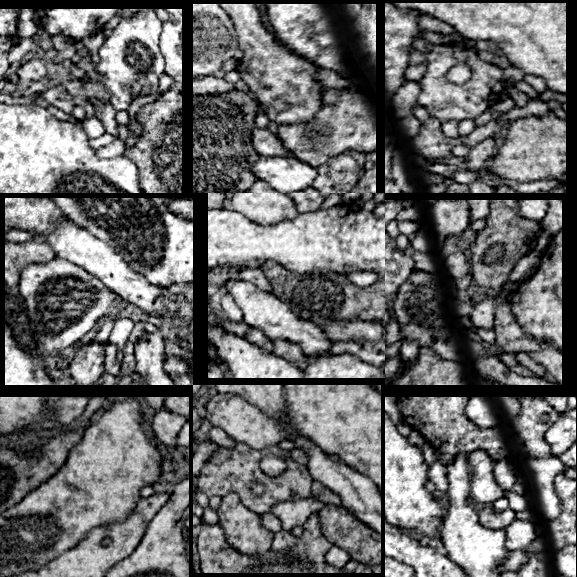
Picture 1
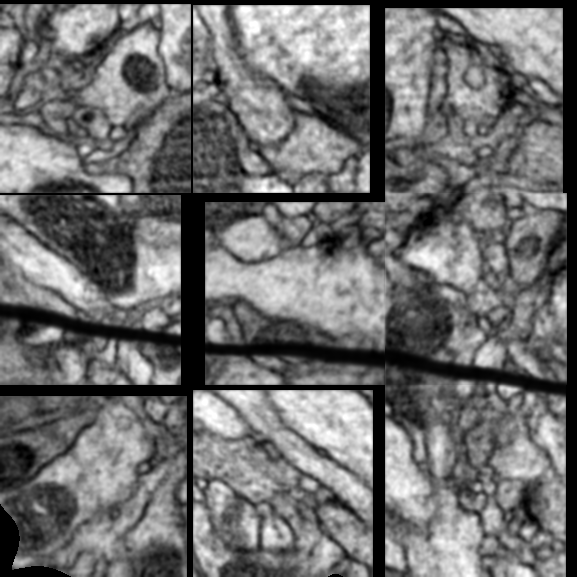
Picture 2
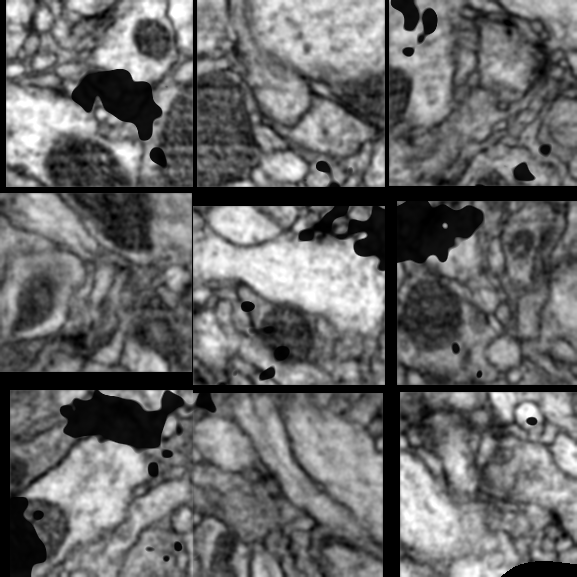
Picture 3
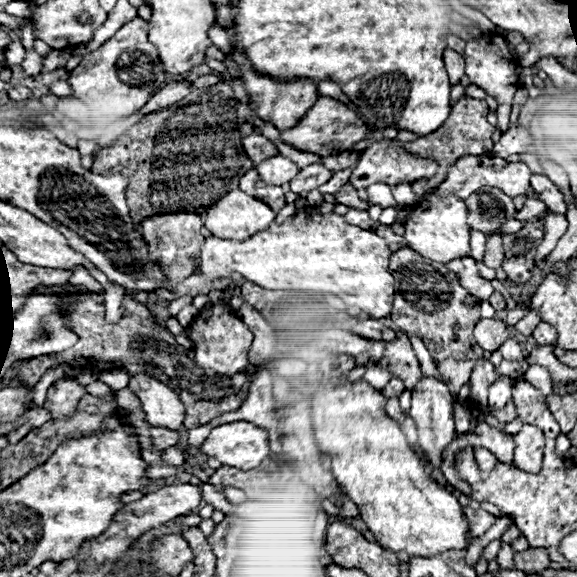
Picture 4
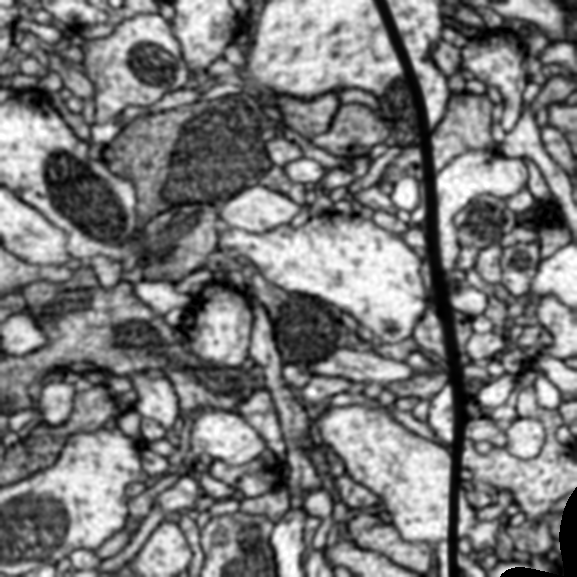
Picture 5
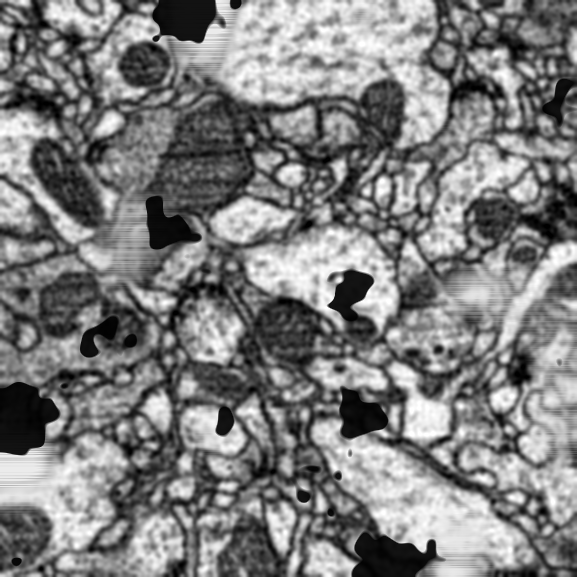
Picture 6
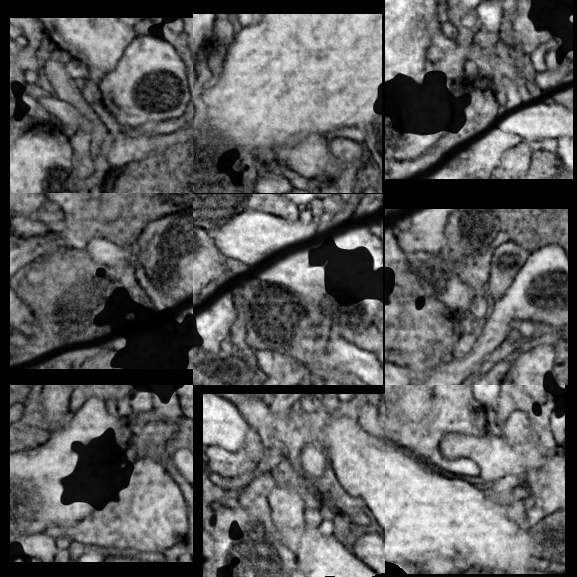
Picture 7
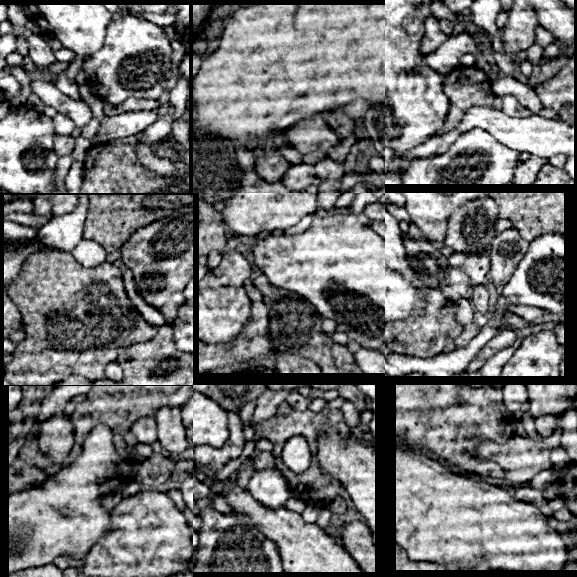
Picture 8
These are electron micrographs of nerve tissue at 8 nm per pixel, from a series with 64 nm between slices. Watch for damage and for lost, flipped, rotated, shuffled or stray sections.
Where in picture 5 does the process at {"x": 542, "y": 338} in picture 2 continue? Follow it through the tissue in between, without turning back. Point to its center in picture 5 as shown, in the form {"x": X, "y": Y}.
{"x": 530, "y": 337}

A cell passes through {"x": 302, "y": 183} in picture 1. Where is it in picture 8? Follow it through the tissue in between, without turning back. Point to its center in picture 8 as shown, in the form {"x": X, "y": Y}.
{"x": 299, "y": 178}

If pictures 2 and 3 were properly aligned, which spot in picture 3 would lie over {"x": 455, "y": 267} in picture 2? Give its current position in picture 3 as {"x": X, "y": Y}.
{"x": 459, "y": 262}

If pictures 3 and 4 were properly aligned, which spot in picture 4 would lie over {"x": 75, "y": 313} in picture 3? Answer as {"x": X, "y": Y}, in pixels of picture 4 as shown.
{"x": 87, "y": 336}

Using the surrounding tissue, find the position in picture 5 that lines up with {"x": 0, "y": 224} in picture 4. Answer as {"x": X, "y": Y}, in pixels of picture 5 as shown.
{"x": 7, "y": 225}

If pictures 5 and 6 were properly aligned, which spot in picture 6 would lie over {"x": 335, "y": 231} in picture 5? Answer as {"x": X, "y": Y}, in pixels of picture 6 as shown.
{"x": 320, "y": 235}

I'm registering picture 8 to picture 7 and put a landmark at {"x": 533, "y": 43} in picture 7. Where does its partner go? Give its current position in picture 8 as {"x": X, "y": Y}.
{"x": 531, "y": 39}

